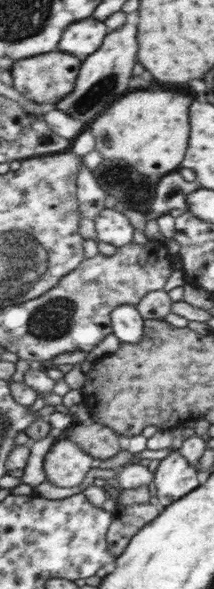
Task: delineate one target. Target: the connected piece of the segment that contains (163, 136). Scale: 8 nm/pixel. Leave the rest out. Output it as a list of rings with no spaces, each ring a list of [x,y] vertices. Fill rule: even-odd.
[[[134,91],[116,101],[102,117],[98,117],[90,131],[95,137],[96,149],[106,159],[124,159],[144,175],[166,175],[174,171],[184,159],[188,139],[188,105],[190,99],[174,91]]]

